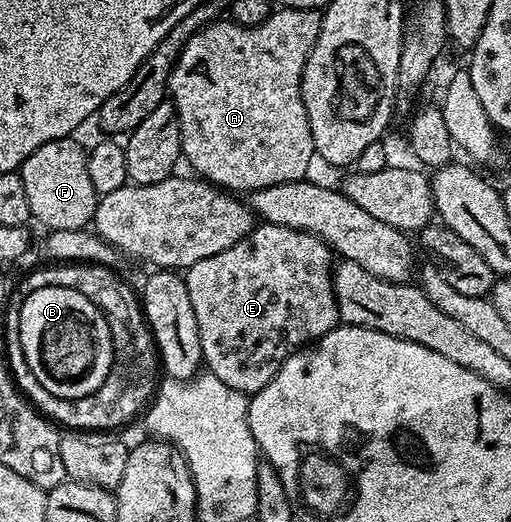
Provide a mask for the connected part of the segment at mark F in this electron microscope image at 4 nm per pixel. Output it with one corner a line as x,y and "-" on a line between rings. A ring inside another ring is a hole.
69,136
42,144
18,171
22,184
26,184
26,200
30,200
32,218
48,226
49,231
82,230
96,217
98,195
94,184
90,184
88,156
85,147
80,147
76,140

